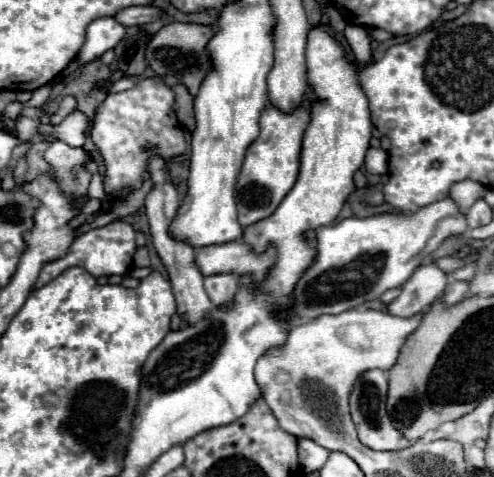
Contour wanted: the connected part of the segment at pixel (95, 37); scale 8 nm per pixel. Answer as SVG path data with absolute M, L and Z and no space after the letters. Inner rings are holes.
M98 18L86 28L86 40L76 56L78 66L98 60L106 50L112 50L126 34L126 28L114 18Z

